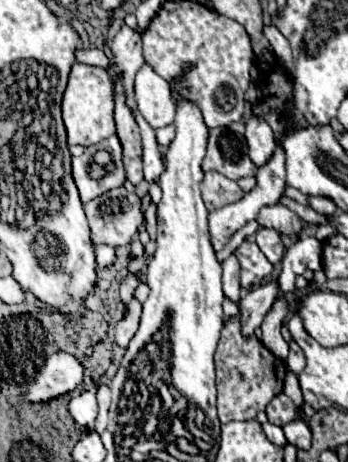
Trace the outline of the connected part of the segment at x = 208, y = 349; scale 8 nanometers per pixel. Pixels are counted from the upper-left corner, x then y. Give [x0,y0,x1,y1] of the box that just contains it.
[113,91,224,433]

